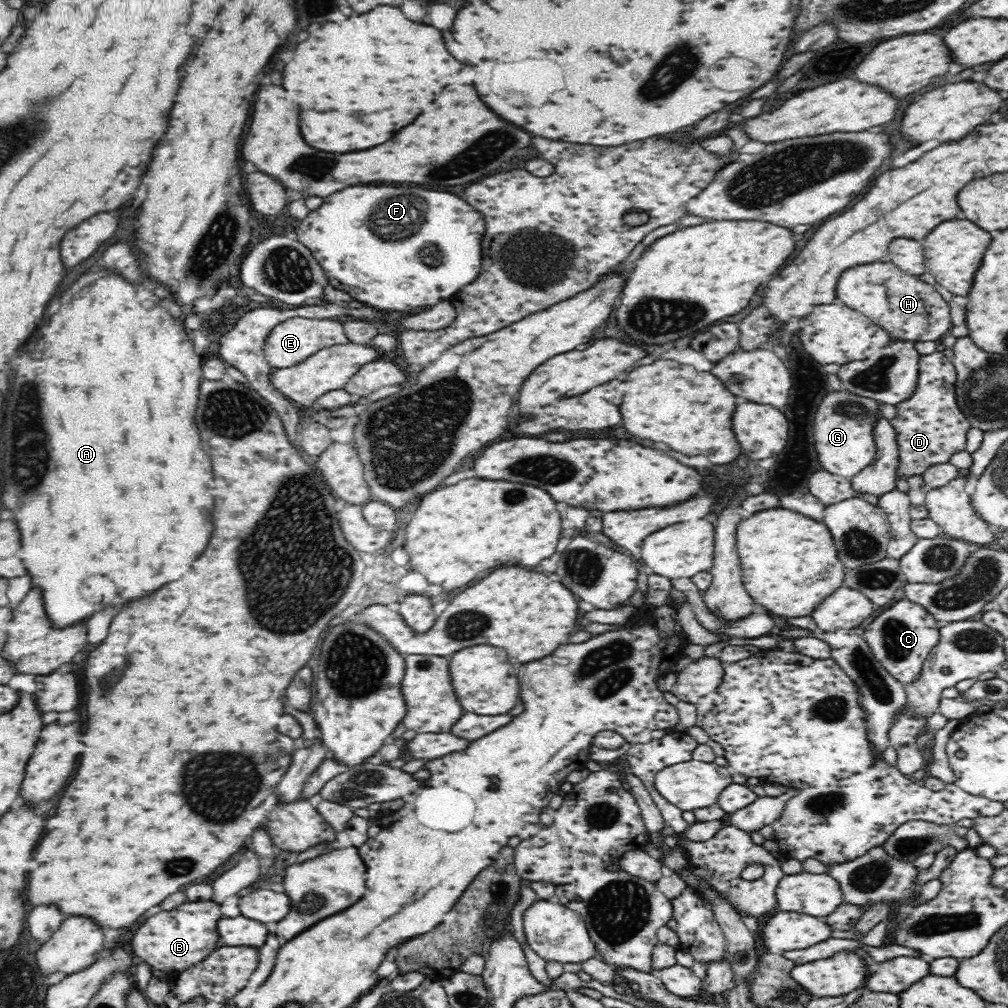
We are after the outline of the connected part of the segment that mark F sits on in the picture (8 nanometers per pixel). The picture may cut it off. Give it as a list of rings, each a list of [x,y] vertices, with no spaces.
[[[358,186],[358,188],[346,188],[342,192],[336,192],[334,196],[328,196],[324,204],[316,210],[310,211],[306,218],[296,224],[297,240],[310,249],[320,266],[324,269],[326,278],[330,284],[338,290],[343,290],[352,299],[373,307],[378,311],[392,312],[420,310],[422,307],[435,306],[438,302],[448,301],[450,296],[460,292],[462,287],[474,282],[480,274],[482,264],[482,237],[484,236],[484,219],[482,213],[472,208],[464,198],[458,198],[448,192],[432,192],[422,188],[394,188],[394,186]]]

